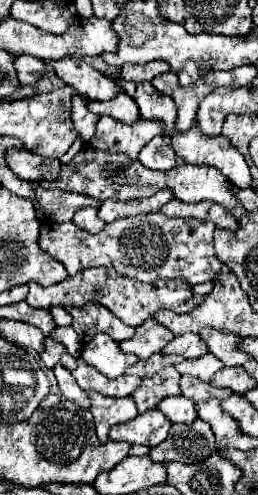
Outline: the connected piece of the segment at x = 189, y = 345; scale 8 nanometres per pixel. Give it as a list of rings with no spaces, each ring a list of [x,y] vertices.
[[[184,333],[184,335],[174,337],[162,351],[166,355],[172,355],[172,353],[182,355],[184,359],[196,359],[196,357],[202,357],[208,353],[206,343],[196,333]]]

